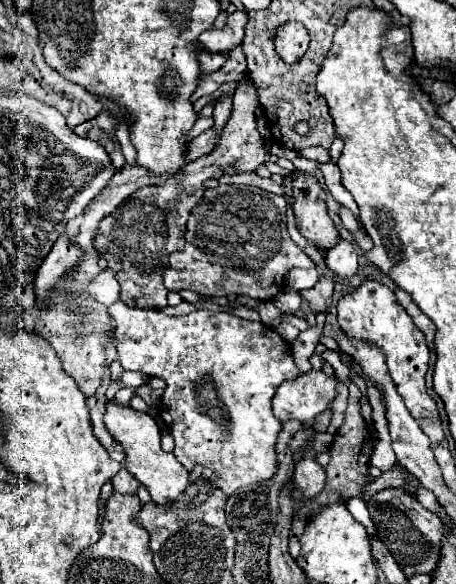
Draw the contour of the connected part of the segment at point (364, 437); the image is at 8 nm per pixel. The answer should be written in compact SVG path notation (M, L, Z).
M325 350L321 354L323 360L327 360L333 368L335 374L339 376L339 380L343 380L349 388L349 404L347 404L347 412L345 412L345 422L341 424L341 428L335 434L335 442L331 444L331 460L327 464L327 484L325 490L321 492L321 496L317 496L313 502L307 502L303 512L297 514L293 526L291 526L291 540L289 540L289 554L293 558L299 556L301 552L301 544L299 538L305 532L305 526L311 518L315 518L321 508L329 506L329 504L345 504L351 498L361 498L361 500L371 500L377 492L385 490L385 488L405 488L413 498L415 498L415 490L419 488L419 480L409 474L405 468L401 468L399 464L395 464L389 472L383 472L379 478L373 478L371 474L367 474L369 470L369 460L371 460L371 452L373 452L373 438L371 438L371 430L367 426L367 422L361 416L361 392L357 388L357 384L351 380L351 370L341 362L341 352L339 350Z

